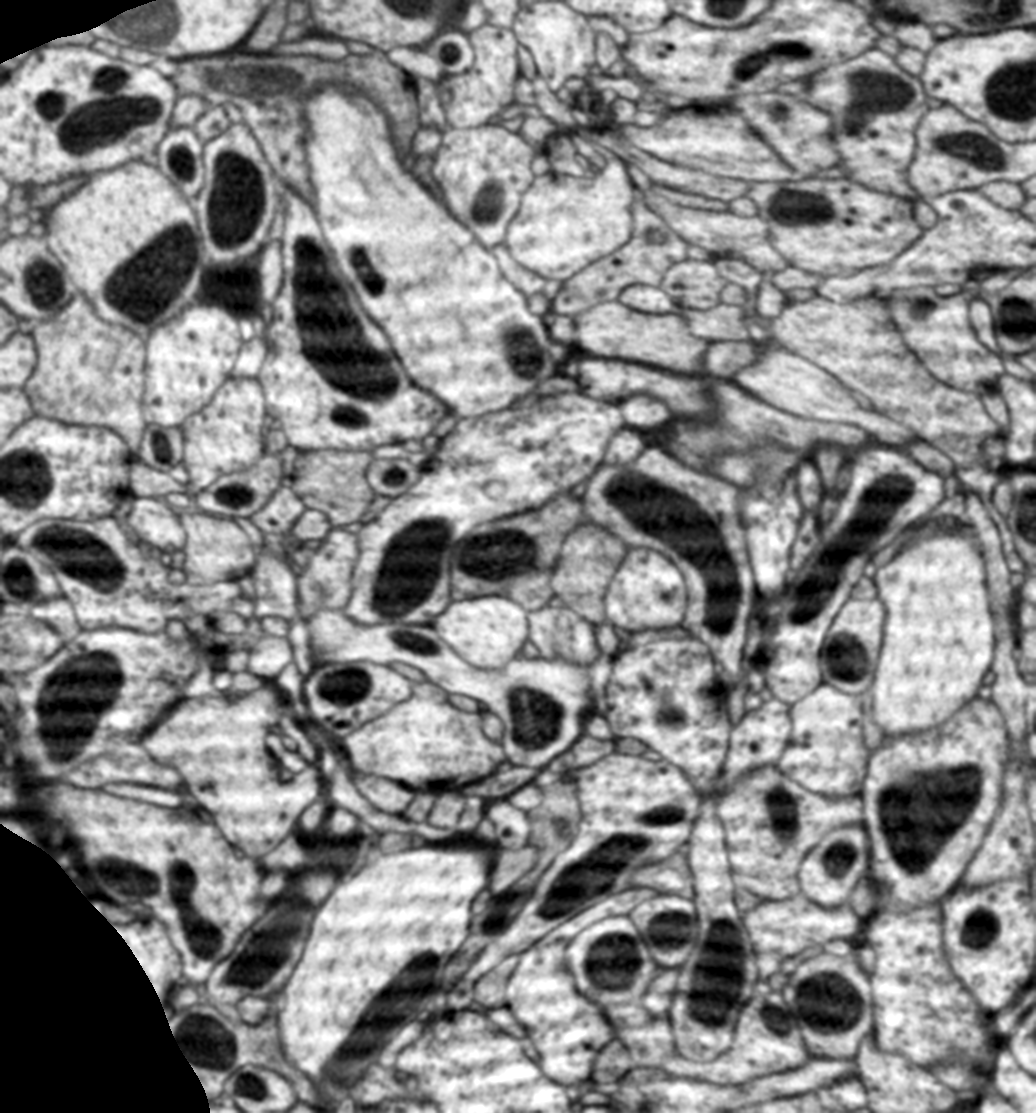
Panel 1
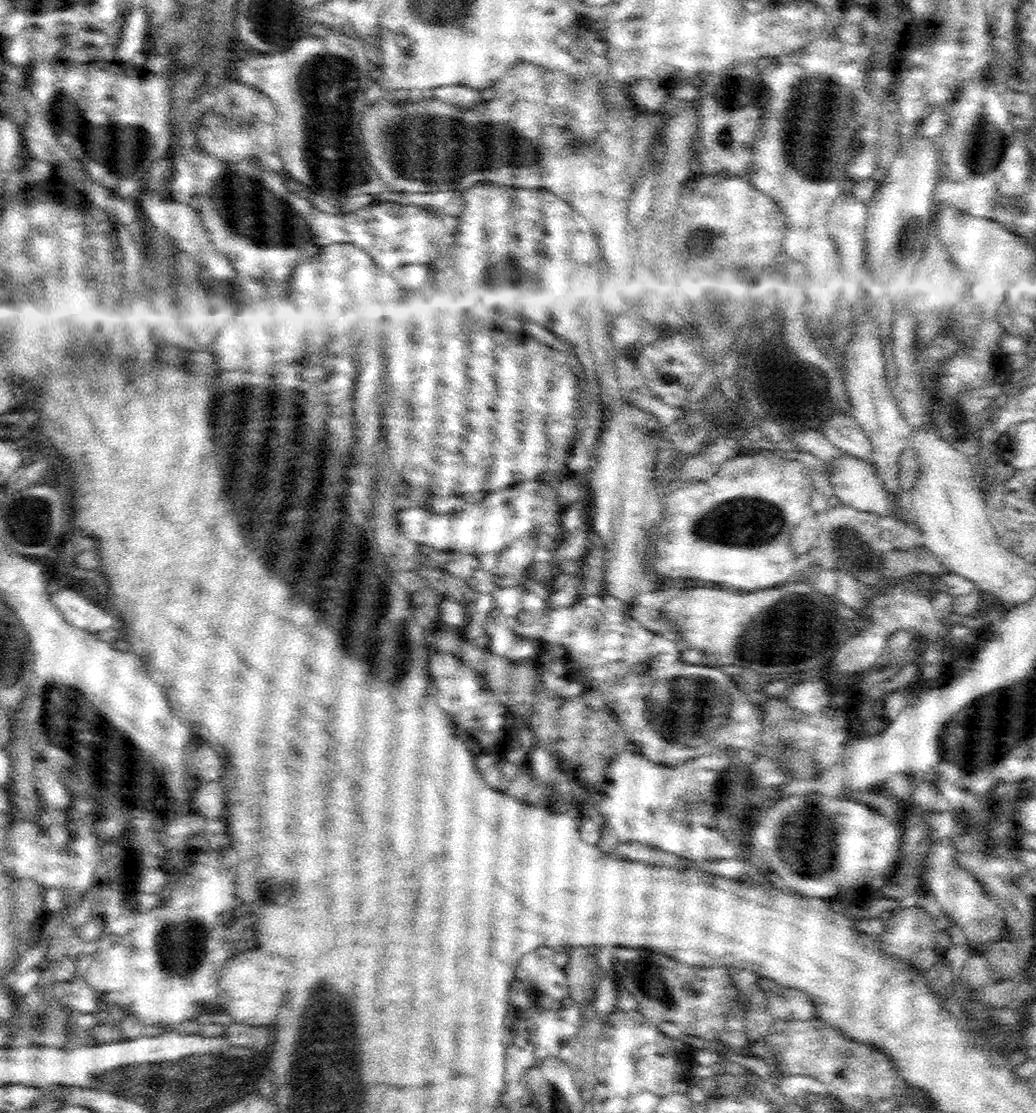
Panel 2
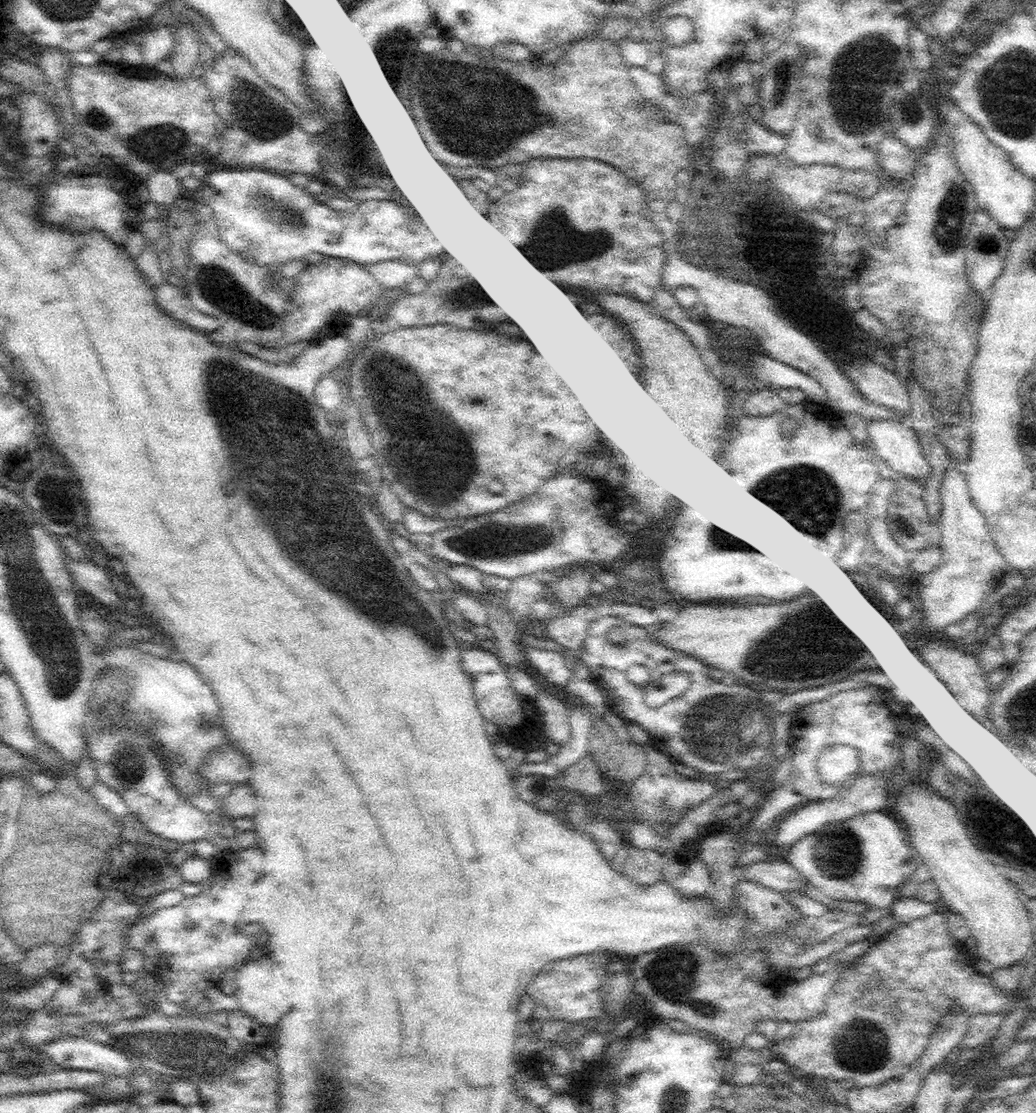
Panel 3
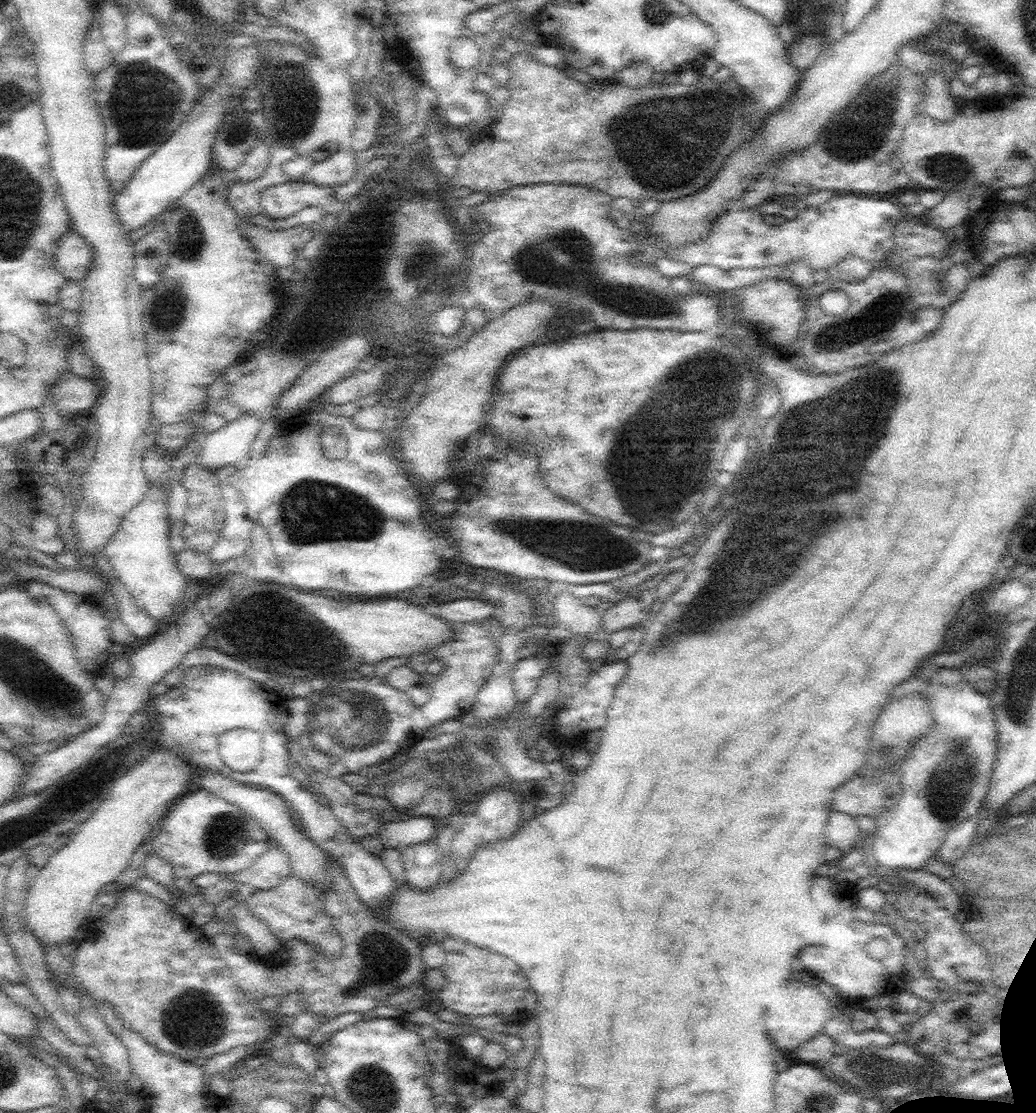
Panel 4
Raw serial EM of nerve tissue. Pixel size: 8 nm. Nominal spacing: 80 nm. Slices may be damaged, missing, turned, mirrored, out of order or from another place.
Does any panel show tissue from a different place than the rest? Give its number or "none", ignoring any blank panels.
1

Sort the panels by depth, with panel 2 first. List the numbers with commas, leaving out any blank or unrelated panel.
2, 3, 4

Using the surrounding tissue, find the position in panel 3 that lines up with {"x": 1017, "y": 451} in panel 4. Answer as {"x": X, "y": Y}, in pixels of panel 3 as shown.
{"x": 79, "y": 418}

